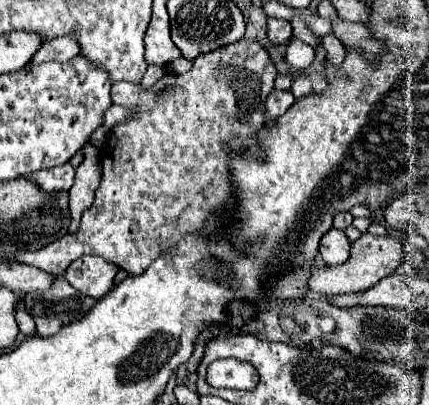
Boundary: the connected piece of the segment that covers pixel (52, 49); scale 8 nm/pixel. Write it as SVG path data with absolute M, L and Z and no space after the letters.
M63 35L51 41L45 41L43 47L37 51L37 57L33 57L31 63L37 61L69 61L73 55L79 53L79 43L71 35Z

